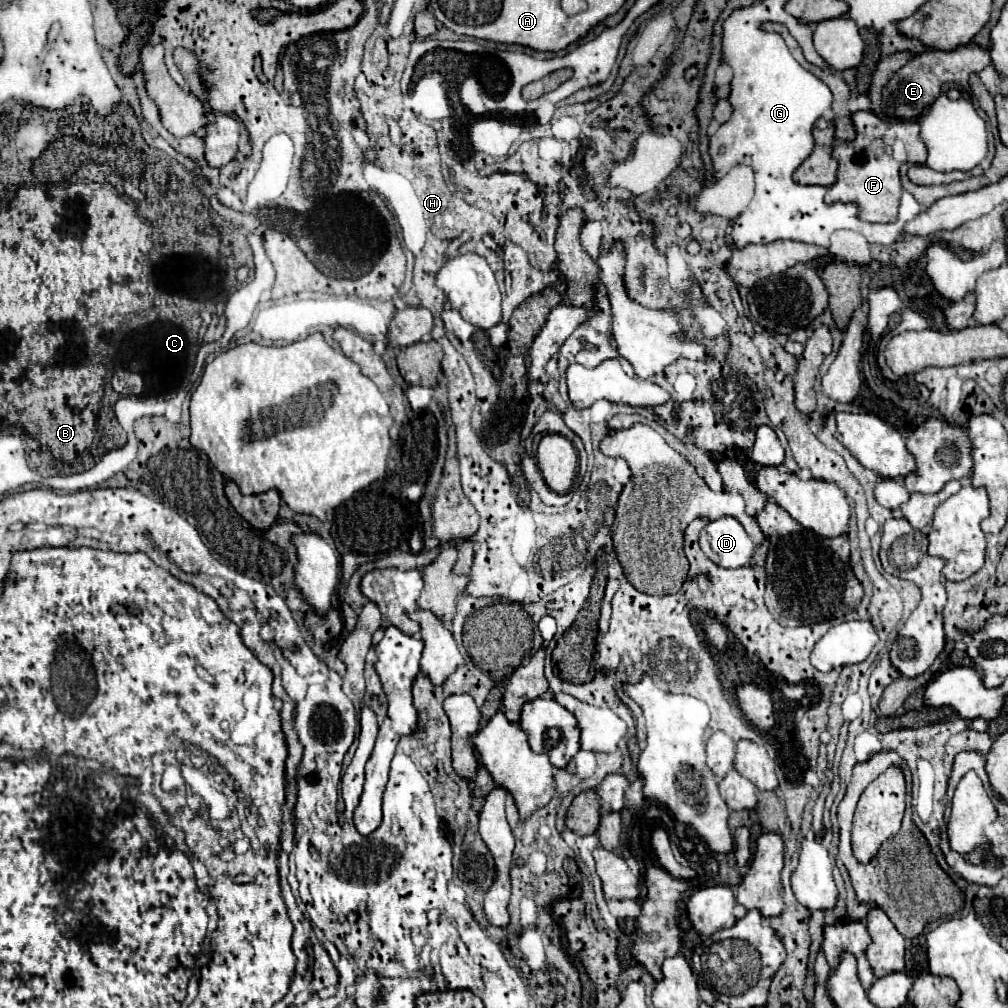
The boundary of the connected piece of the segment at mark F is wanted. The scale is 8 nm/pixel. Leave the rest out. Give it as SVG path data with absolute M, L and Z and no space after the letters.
M872 111L854 113L852 123L856 127L856 139L850 143L834 145L834 149L840 149L836 153L838 173L836 173L836 181L828 187L824 201L826 203L848 203L848 201L852 201L858 205L860 217L864 217L864 221L870 221L870 223L896 221L898 203L900 203L900 195L902 195L898 169L904 161L910 161L910 163L924 163L926 161L926 147L920 141L920 125L916 121L882 121Z

